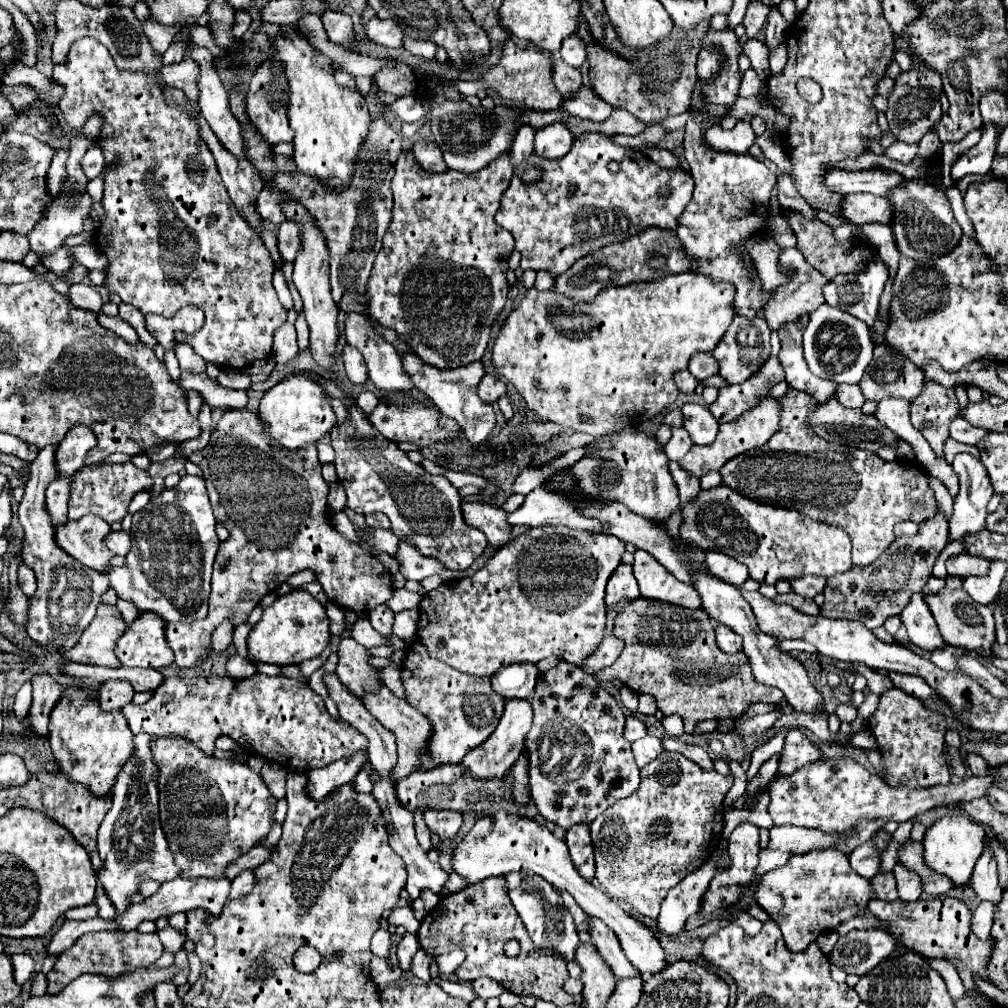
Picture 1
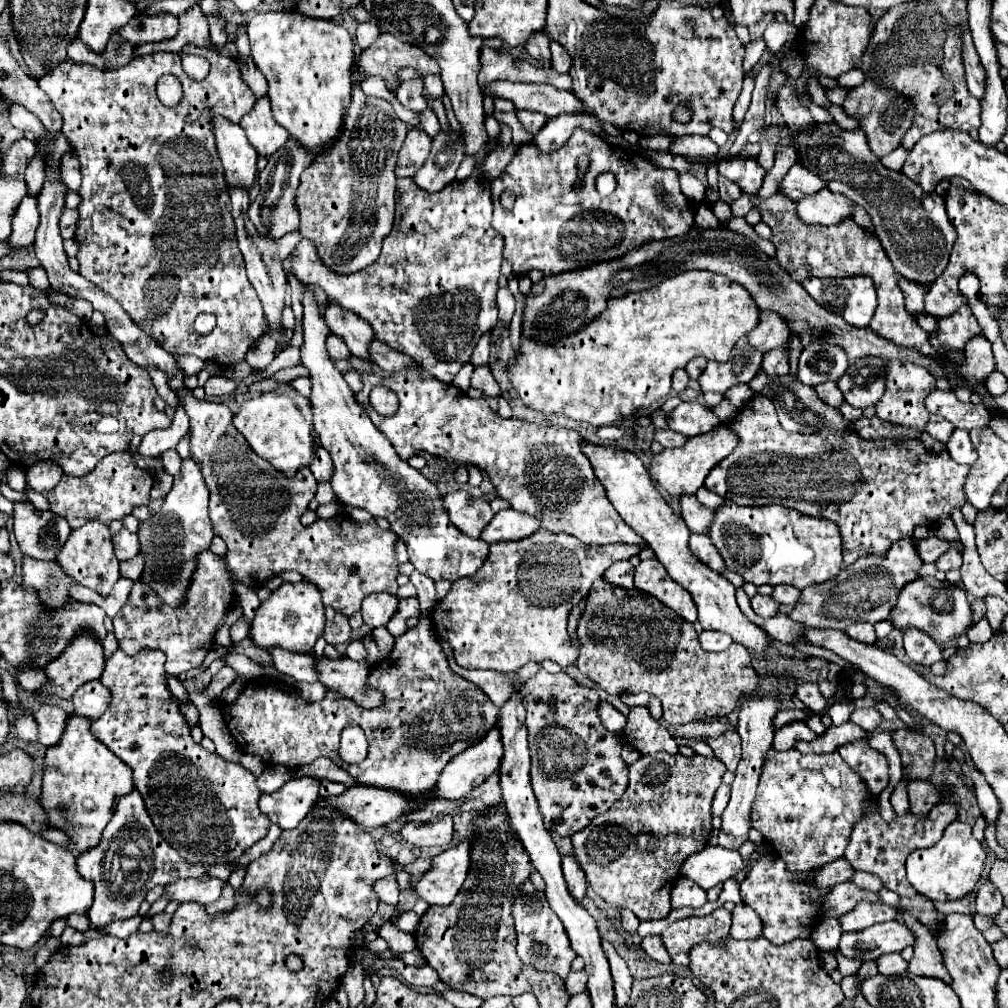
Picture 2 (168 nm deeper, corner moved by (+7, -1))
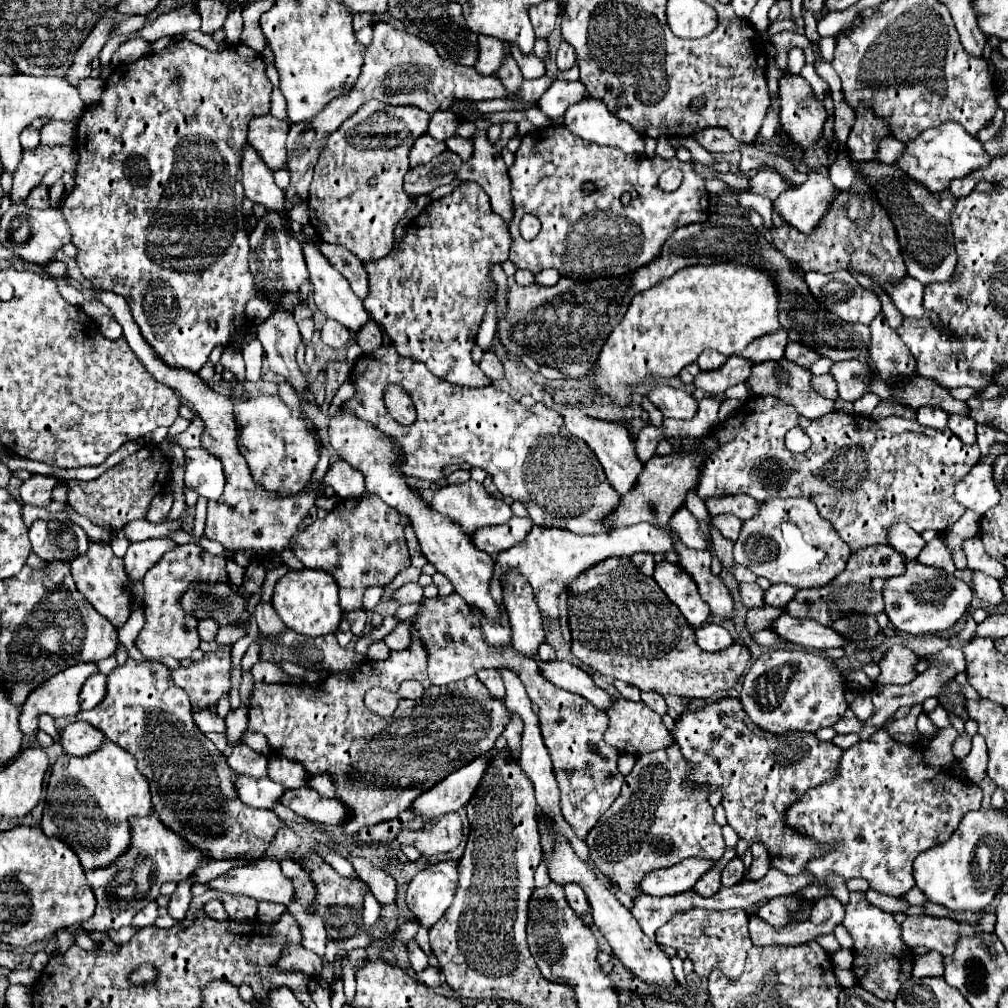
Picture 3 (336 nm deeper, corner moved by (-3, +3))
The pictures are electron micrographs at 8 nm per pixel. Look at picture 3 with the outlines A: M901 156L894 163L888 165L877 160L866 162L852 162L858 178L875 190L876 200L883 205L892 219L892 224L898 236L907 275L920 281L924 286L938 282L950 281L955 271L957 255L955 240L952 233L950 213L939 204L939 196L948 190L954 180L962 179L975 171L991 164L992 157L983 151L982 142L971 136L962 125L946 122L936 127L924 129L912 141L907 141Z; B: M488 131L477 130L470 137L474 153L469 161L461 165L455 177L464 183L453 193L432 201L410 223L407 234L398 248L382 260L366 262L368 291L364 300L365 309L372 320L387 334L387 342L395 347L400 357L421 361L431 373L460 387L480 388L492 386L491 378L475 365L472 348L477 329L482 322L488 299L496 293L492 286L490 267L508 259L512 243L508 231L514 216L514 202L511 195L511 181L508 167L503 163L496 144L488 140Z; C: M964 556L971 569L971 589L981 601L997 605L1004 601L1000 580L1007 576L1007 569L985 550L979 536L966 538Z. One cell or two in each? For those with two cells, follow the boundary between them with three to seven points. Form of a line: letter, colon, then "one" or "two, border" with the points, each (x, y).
A: two, border (891, 164), (898, 167), (924, 188), (939, 194)
B: two, border (464, 182), (466, 180), (473, 180), (477, 183), (487, 195), (490, 208), (508, 225)
C: two, border (972, 570), (984, 572), (999, 580)

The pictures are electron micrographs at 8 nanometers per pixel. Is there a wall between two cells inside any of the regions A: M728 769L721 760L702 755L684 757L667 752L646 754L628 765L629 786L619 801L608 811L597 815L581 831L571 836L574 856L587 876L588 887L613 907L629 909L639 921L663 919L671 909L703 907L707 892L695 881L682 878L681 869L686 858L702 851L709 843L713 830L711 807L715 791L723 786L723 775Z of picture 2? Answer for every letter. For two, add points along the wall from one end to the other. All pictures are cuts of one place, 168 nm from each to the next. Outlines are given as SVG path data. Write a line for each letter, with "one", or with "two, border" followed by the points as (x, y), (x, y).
A: two, border (681, 877), (669, 891), (671, 908)

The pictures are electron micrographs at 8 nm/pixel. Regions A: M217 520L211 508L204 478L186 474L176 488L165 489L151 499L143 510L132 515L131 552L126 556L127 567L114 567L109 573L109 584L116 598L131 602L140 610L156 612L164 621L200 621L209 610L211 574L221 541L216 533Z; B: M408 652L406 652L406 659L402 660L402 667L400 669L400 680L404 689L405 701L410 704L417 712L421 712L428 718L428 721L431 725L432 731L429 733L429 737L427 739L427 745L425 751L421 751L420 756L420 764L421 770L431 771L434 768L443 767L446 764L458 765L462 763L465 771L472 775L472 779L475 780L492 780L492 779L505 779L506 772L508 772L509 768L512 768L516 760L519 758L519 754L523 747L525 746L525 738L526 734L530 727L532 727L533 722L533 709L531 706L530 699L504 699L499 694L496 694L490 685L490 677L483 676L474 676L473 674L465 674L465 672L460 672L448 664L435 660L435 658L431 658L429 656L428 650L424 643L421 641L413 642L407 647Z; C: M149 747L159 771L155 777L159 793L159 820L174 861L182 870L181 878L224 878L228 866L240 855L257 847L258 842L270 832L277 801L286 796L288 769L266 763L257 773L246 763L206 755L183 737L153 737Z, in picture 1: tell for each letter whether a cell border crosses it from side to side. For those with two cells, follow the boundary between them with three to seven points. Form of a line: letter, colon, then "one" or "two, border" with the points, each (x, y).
A: one
B: two, border (505, 699), (503, 711), (495, 728), (461, 762)
C: two, border (259, 772), (267, 789), (276, 801)

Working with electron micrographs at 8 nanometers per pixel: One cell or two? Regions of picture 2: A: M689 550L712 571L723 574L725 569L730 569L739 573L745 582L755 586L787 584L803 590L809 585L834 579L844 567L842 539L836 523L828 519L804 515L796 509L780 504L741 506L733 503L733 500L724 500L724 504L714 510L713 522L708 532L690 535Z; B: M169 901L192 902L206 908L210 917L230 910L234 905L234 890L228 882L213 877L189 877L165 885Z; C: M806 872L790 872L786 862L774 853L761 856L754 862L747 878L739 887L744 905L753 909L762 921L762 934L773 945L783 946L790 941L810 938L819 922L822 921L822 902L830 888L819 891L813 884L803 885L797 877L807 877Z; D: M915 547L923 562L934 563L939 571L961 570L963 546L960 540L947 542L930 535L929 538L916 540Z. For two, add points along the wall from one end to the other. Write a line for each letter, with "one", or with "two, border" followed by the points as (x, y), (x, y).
A: two, border (706, 534), (718, 551), (726, 568)
B: two, border (226, 882), (217, 898), (206, 908)
C: one
D: two, border (961, 553), (951, 548), (942, 553), (934, 563)

